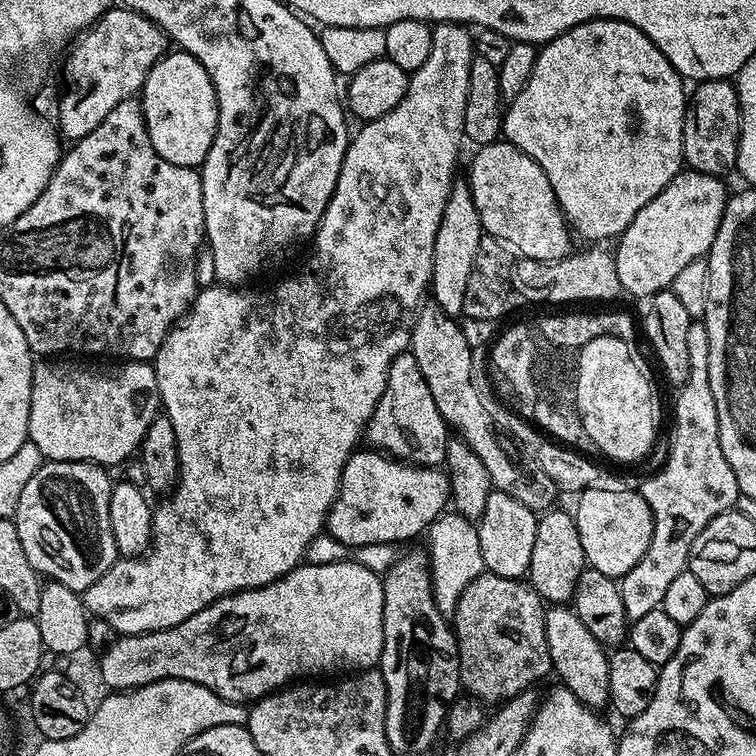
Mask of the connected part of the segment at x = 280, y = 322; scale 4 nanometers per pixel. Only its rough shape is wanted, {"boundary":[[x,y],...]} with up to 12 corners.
{"boundary":[[474,36],[349,139],[308,268],[201,287],[180,474],[82,593],[173,628],[325,531],[434,276]]}

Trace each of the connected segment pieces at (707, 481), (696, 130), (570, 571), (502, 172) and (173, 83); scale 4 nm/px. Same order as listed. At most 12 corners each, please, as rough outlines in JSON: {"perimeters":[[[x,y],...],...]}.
{"perimeters":[[[693,322],[672,445],[638,491],[654,514],[618,580],[629,621],[650,614],[690,546],[741,497],[722,454],[710,334]],[[731,79],[701,80],[684,114],[684,164],[736,167],[740,103]],[[575,515],[536,522],[527,574],[549,605],[567,605],[585,567]],[[503,138],[466,183],[485,233],[566,258],[570,225],[542,166]],[[169,51],[148,72],[154,150],[199,169],[218,126],[210,74]]]}

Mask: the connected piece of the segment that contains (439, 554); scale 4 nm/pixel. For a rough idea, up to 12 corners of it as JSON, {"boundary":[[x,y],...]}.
{"boundary":[[448,510],[426,539],[432,597],[455,617],[486,571],[476,524]]}

